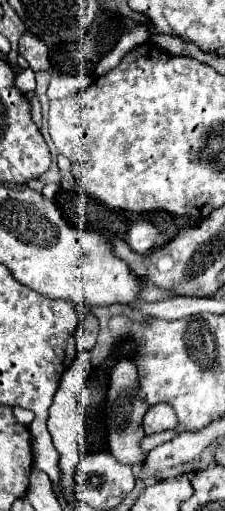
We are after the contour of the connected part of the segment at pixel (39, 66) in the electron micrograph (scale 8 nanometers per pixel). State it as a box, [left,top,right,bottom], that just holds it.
[19,32,49,72]

